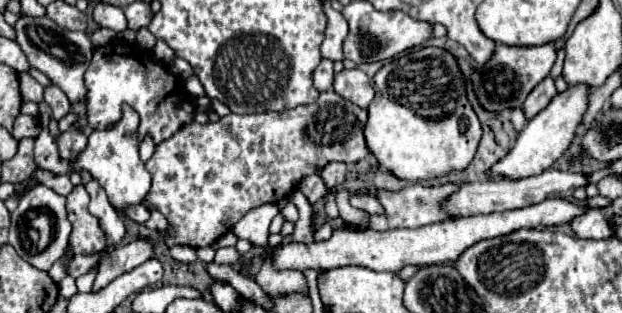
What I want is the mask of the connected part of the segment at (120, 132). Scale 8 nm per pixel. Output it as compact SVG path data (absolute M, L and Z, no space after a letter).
M124 104L122 118L112 128L94 130L88 136L88 146L74 160L62 160L60 158L56 140L44 128L40 132L40 136L36 138L36 144L34 144L36 166L40 170L48 170L56 176L88 170L92 174L92 178L98 180L98 184L104 188L110 204L116 206L118 210L124 210L130 204L140 204L150 190L150 174L148 174L148 170L144 168L144 162L138 156L138 124L140 124L140 116Z

